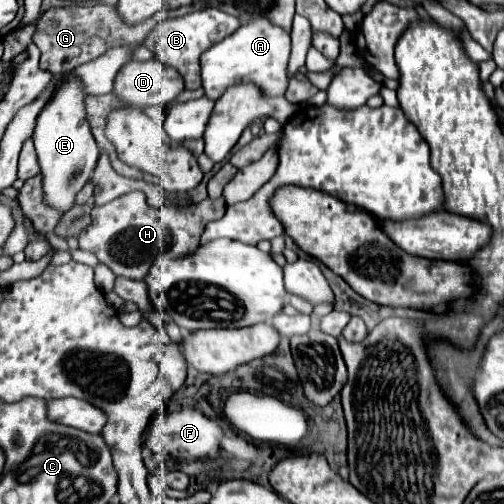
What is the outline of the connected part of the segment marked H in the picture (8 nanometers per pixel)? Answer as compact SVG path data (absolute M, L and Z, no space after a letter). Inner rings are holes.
M140 191L126 193L114 199L108 205L92 209L92 223L80 231L78 241L82 251L90 251L98 257L100 263L112 269L114 275L122 275L128 279L144 279L154 265L156 257L164 261L172 261L176 257L186 257L194 253L200 245L200 235L204 225L220 219L226 211L224 197L210 199L196 205L170 205L150 209L144 195ZM184 211L184 213L182 213Z

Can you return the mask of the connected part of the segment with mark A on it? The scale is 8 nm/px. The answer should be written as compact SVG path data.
M256 17L250 21L244 21L236 33L226 37L224 41L212 45L206 53L202 53L200 67L202 67L202 89L204 97L216 101L226 87L238 85L238 83L252 83L260 89L264 97L280 97L286 93L288 87L288 65L290 55L290 35L280 29L278 25L270 23L266 17Z

